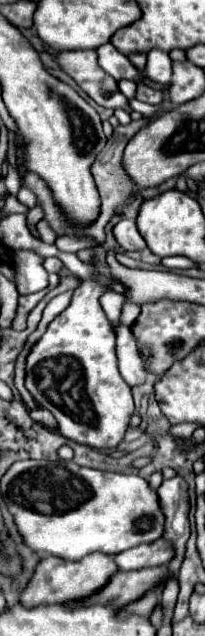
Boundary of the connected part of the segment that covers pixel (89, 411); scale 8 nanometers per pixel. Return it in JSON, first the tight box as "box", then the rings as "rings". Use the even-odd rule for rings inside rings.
{"box":[26,281,134,449],"rings":[[[82,281],[74,291],[70,305],[48,325],[26,357],[26,389],[38,405],[48,409],[58,421],[58,431],[82,445],[96,449],[116,447],[134,413],[130,385],[120,377],[116,367],[116,335],[98,303],[104,287],[96,281]],[[54,357],[74,357],[80,367],[40,367]]]}

